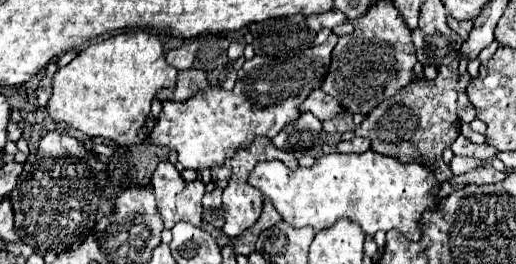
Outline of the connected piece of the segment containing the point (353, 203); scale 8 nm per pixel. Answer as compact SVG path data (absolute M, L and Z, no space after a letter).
M374 150L362 154L328 154L318 158L314 166L298 170L288 170L278 160L260 162L252 170L248 184L268 196L284 222L294 228L312 226L314 230L324 230L338 218L350 218L362 226L364 234L396 228L408 240L420 240L422 214L438 210L440 202L436 198L440 182L432 170L426 170L422 160L404 164Z

